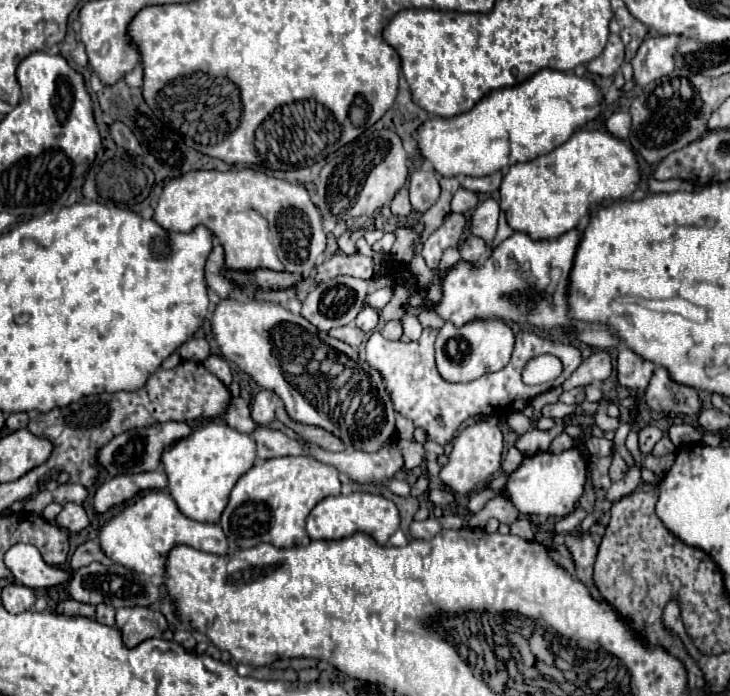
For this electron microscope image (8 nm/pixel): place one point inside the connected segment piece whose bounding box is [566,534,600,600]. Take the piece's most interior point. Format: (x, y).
(583, 550)

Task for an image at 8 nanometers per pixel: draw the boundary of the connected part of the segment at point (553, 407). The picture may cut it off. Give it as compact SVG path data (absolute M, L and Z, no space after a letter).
M558 401L557 403L546 405L543 408L542 414L553 419L563 419L572 414L576 408L583 407L582 405L583 404L577 406L572 404L568 406L567 404Z

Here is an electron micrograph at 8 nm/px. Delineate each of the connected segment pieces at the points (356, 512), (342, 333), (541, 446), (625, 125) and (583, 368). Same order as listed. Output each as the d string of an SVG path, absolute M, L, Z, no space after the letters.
M354 492L348 496L342 496L342 494L328 496L314 506L314 510L306 520L306 530L312 540L340 540L340 538L352 536L354 532L366 532L382 546L398 530L398 526L400 526L400 516L398 516L396 504L388 498L382 498L378 494L368 494L368 492Z
M348 324L348 326L342 326L342 328L334 328L334 330L330 330L330 336L350 344L352 348L358 348L362 344L362 340L364 340L364 332L360 328L356 328L354 324Z
M556 422L556 426L554 426L552 430L546 430L546 432L532 428L532 430L528 430L526 434L518 436L516 448L518 448L522 454L526 454L526 452L530 452L530 454L546 452L546 450L550 448L552 440L554 440L558 434L562 434L562 432L564 432L564 422Z
M614 112L614 114L606 120L608 132L610 132L612 136L620 138L620 140L626 140L626 138L628 138L630 126L632 126L632 120L630 120L630 114L626 114L626 112Z
M596 350L590 358L584 358L582 364L572 372L572 376L562 384L564 390L576 386L588 386L592 382L604 382L612 374L612 358L606 350Z

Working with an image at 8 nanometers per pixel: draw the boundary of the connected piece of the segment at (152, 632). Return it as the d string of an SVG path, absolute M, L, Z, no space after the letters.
M118 608L116 610L116 628L122 632L126 648L136 648L142 640L160 638L168 628L162 612L150 612L148 608Z

